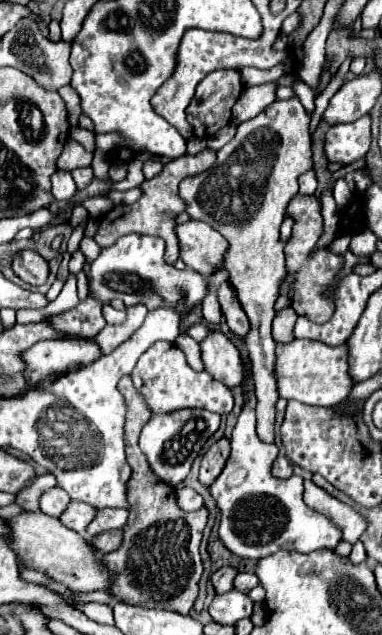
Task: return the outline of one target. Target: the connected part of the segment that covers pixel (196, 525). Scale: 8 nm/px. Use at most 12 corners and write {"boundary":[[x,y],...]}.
{"boundary":[[131,377],[133,467],[123,545],[103,557],[111,593],[187,615],[199,593],[209,509],[181,511],[137,437],[151,409]]}

